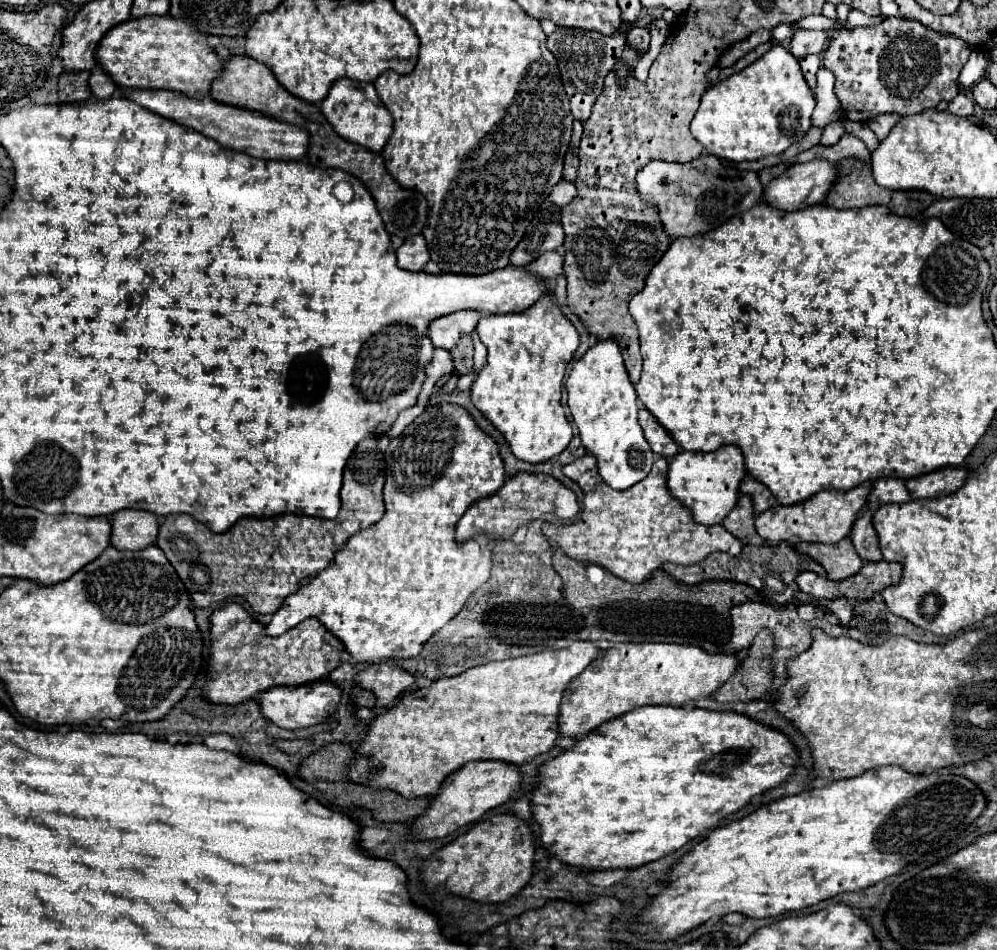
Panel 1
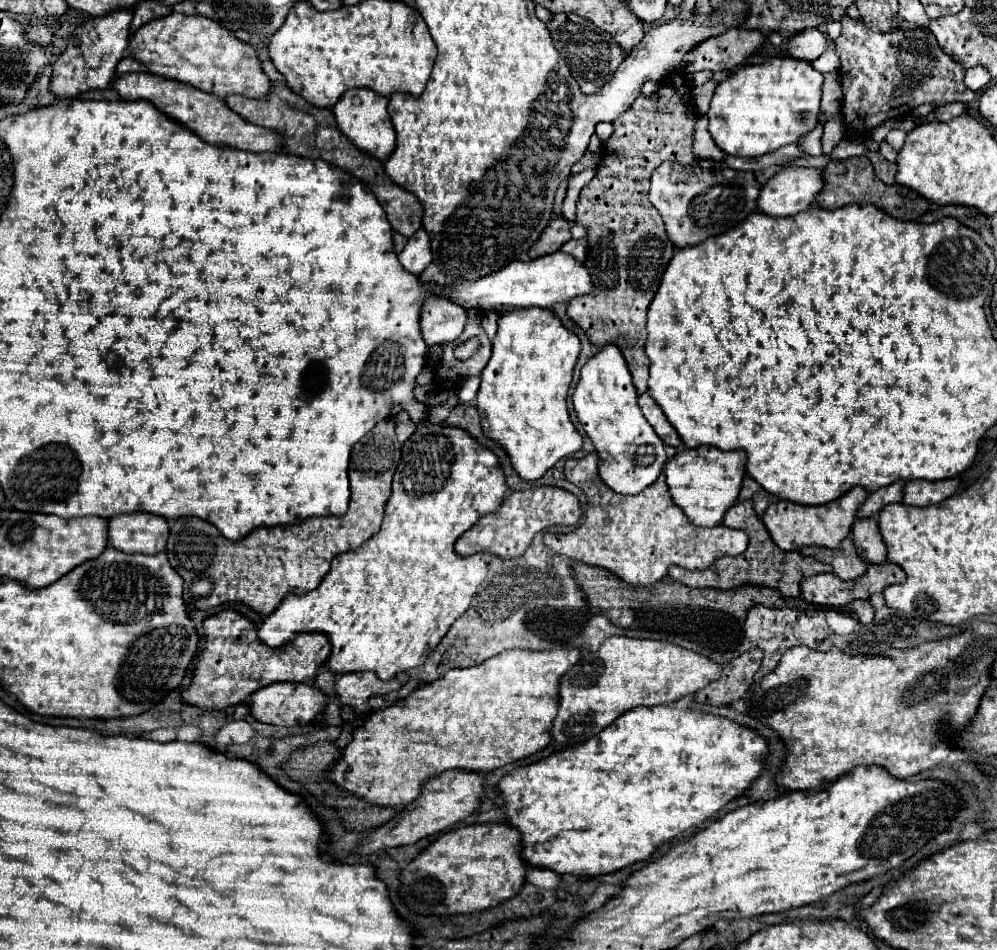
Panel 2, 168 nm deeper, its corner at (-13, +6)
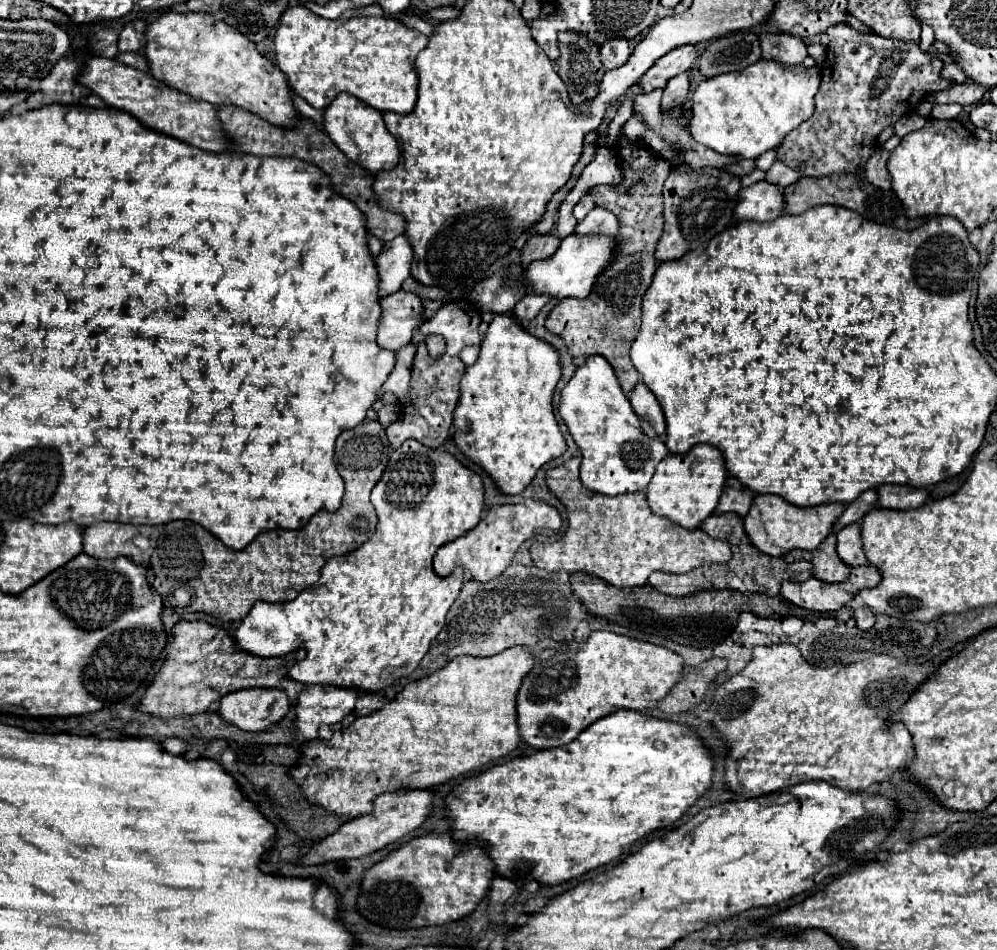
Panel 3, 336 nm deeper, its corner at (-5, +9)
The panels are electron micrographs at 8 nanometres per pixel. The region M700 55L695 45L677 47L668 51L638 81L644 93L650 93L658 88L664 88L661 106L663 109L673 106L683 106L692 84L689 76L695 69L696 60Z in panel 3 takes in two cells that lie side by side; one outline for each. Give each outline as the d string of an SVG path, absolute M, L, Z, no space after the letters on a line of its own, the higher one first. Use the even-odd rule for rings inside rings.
M695 45L677 47L668 51L663 57L655 61L655 64L638 81L644 93L650 93L658 88L667 86L669 79L683 72L691 72L695 69L696 60L700 55Z
M683 72L669 79L667 86L664 87L661 101L663 109L684 105L687 94L692 87L692 84L689 85L689 76L692 76L691 72Z

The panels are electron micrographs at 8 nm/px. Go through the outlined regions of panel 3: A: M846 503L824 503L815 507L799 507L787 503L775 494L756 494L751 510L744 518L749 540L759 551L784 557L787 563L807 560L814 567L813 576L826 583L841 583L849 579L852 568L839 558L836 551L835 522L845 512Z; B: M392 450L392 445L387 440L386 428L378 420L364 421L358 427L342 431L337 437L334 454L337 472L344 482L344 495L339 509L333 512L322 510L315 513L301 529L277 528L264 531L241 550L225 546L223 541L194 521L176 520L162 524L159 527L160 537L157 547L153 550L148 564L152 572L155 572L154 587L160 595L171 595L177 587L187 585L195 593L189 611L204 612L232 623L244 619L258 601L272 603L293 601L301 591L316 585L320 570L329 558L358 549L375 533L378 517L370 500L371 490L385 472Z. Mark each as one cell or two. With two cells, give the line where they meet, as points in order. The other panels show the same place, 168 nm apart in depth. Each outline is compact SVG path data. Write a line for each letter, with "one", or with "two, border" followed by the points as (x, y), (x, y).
A: two, border (832, 530), (815, 548), (795, 548), (789, 550), (783, 556)
B: one

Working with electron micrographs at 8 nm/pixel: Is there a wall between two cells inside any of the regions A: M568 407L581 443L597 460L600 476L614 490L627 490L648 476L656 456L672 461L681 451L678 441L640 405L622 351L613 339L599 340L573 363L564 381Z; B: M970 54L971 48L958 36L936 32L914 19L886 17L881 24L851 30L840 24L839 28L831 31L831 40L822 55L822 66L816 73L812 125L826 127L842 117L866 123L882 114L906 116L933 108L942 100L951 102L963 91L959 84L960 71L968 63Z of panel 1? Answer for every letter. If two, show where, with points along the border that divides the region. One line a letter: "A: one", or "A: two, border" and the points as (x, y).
A: two, border (640, 405), (637, 414), (638, 422), (645, 439), (656, 455)
B: two, border (821, 66), (825, 67), (834, 76), (834, 92), (839, 102), (842, 116)

